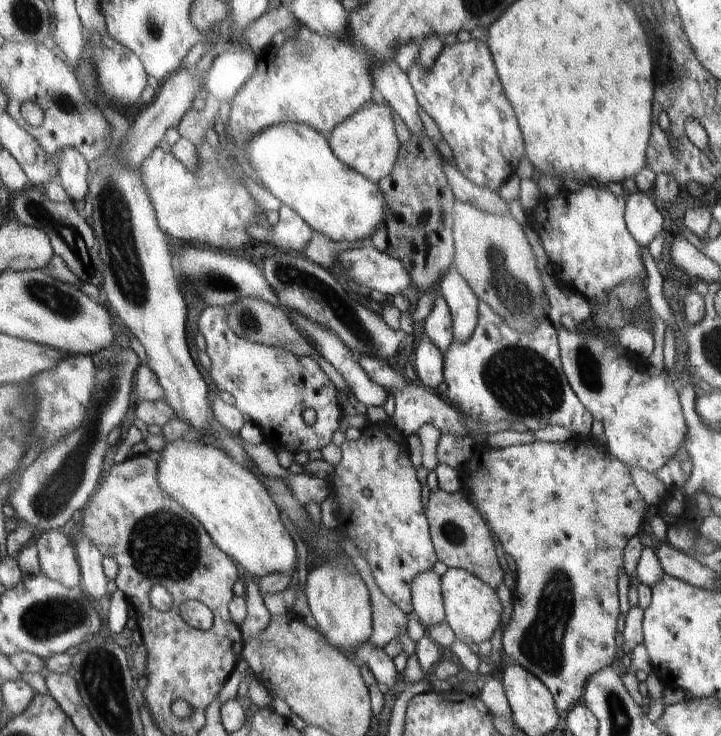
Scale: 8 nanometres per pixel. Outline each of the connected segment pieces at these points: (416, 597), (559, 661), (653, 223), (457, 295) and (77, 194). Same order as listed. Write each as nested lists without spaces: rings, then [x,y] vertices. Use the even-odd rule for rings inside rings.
[[[434,570],[420,572],[411,585],[413,615],[426,628],[445,622],[441,576]]]
[[[570,438],[566,442],[541,442],[532,444],[513,445],[498,450],[487,445],[483,446],[482,454],[478,448],[473,447],[470,459],[463,459],[458,468],[461,475],[462,489],[466,490],[466,500],[476,508],[476,512],[484,518],[486,526],[496,534],[502,549],[508,559],[516,568],[516,589],[513,590],[514,612],[512,618],[502,634],[503,652],[512,662],[526,668],[530,674],[538,678],[546,686],[553,697],[555,708],[560,712],[567,712],[577,703],[582,702],[584,686],[590,676],[594,676],[600,669],[611,666],[616,659],[617,648],[615,637],[618,632],[619,593],[618,574],[624,569],[624,550],[628,542],[638,535],[640,525],[646,516],[648,505],[634,487],[630,468],[626,467],[620,460],[611,456],[604,445],[595,445],[590,441],[582,441]]]
[[[634,192],[625,200],[625,224],[640,247],[649,244],[663,230],[664,218],[646,194]]]
[[[454,262],[450,264],[437,287],[452,314],[454,342],[464,344],[466,340],[470,340],[472,332],[476,329],[479,299],[472,292],[468,282],[460,276]]]
[[[72,147],[62,148],[55,157],[60,182],[68,199],[81,208],[88,193],[88,177],[93,168]]]

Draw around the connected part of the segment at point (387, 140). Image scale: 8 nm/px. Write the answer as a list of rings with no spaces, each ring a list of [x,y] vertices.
[[[377,97],[338,124],[327,139],[327,144],[330,144],[334,155],[338,156],[338,159],[342,160],[346,166],[354,168],[368,180],[378,183],[392,172],[398,150],[400,150],[400,142],[395,134],[393,114],[394,110],[384,100]]]

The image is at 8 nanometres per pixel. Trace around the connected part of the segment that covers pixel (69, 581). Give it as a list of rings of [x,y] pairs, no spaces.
[[[54,530],[41,532],[36,547],[44,576],[66,588],[82,587],[75,546],[64,534]]]

